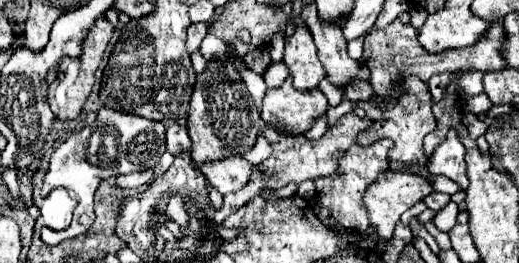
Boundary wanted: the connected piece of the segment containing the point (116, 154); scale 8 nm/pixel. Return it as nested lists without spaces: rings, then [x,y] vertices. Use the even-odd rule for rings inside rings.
[[[99,108],[97,120],[93,124],[89,124],[81,132],[69,136],[69,140],[65,140],[51,154],[51,160],[49,160],[51,166],[45,176],[41,194],[47,196],[51,190],[63,186],[63,188],[67,188],[69,196],[77,200],[77,206],[73,212],[73,222],[67,230],[61,230],[61,232],[55,232],[51,228],[41,230],[43,242],[57,246],[59,242],[63,242],[67,238],[75,238],[75,234],[85,234],[95,220],[95,214],[91,212],[91,208],[93,208],[93,194],[99,188],[99,184],[111,176],[151,170],[151,168],[155,168],[155,164],[159,162],[163,152],[165,152],[165,128],[161,122]],[[103,158],[109,160],[107,166],[103,164]]]

